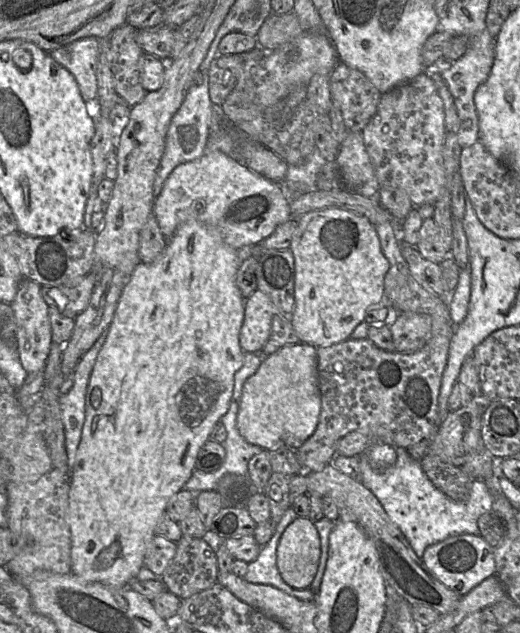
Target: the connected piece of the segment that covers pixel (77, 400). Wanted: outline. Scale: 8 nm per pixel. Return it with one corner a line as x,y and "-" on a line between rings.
105,329
93,346
81,358
72,373
73,385
71,389
66,394
61,394
59,398
69,474
71,474
75,464
76,452
85,420
85,395
89,378
107,333
108,329

